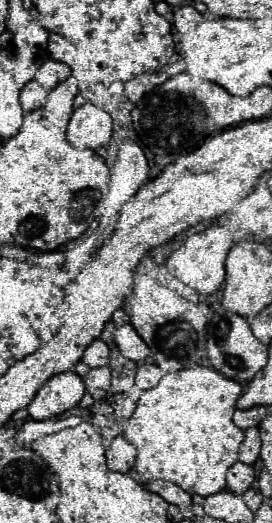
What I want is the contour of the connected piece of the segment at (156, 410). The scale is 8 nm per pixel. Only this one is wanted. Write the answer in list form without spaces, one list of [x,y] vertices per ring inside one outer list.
[[[206,366],[164,374],[158,386],[144,390],[124,430],[124,436],[138,448],[134,468],[142,482],[162,478],[200,496],[222,490],[226,470],[238,460],[238,448],[244,440],[244,430],[236,428],[232,420],[242,392],[238,381]]]

